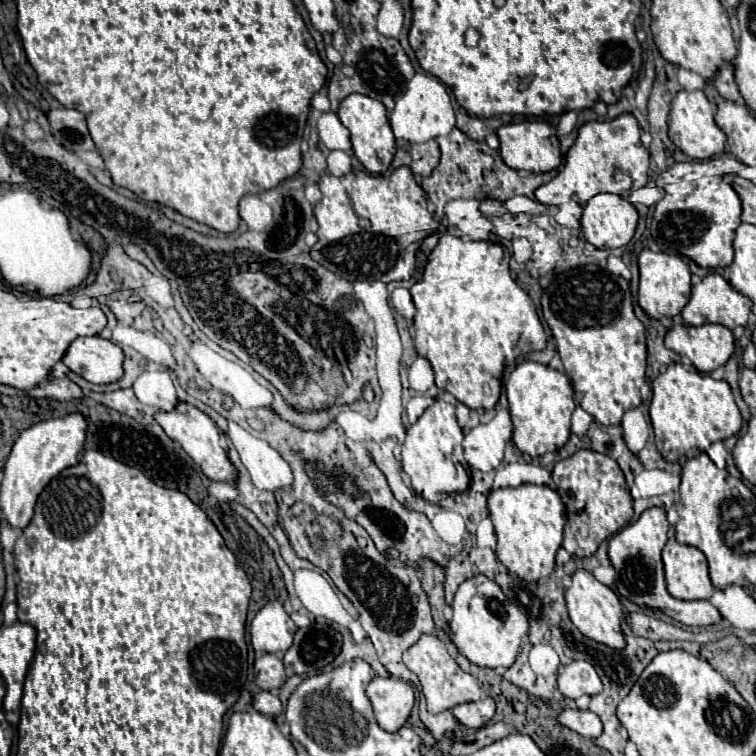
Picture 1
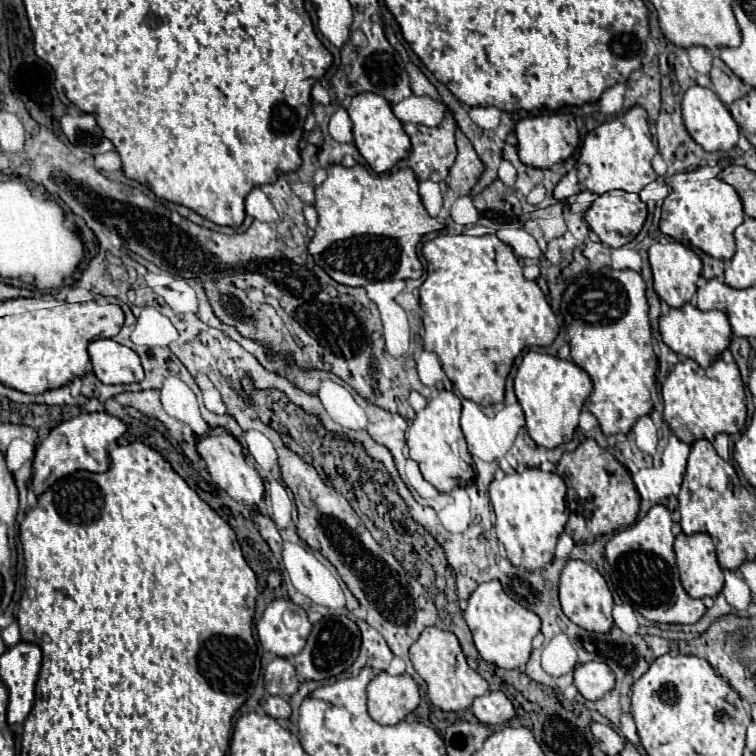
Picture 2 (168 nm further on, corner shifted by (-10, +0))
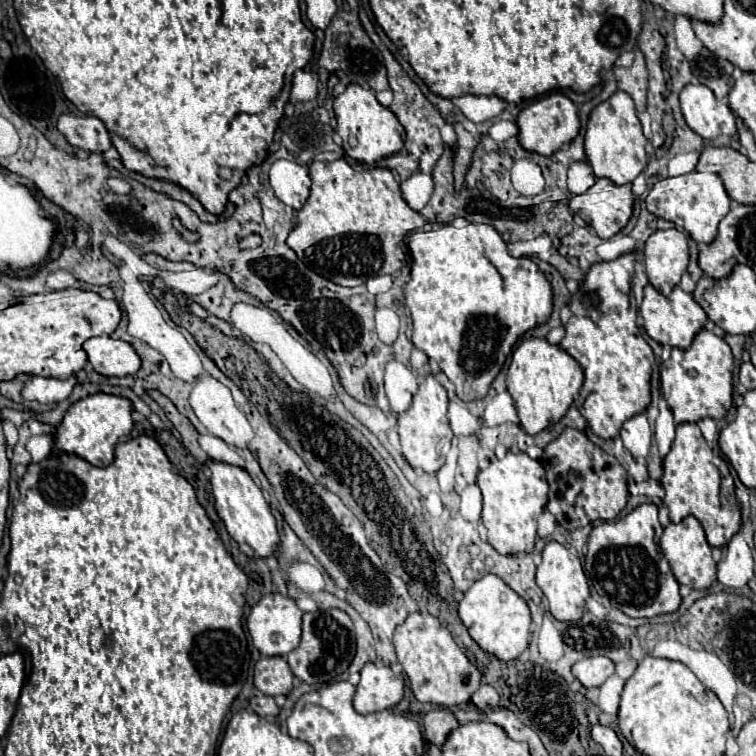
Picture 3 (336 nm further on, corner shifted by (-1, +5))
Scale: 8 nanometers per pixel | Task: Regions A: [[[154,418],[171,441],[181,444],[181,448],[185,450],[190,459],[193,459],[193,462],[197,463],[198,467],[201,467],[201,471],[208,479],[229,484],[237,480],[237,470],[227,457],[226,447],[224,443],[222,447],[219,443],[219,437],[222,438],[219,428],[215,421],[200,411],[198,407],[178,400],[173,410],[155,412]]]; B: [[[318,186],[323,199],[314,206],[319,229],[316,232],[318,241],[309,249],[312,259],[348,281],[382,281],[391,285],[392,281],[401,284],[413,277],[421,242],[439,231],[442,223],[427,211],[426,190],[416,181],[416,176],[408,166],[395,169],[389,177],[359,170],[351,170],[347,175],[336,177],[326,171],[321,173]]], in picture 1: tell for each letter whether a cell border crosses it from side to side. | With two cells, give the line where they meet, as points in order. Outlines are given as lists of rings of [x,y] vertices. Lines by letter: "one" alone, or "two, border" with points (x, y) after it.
A: one
B: one

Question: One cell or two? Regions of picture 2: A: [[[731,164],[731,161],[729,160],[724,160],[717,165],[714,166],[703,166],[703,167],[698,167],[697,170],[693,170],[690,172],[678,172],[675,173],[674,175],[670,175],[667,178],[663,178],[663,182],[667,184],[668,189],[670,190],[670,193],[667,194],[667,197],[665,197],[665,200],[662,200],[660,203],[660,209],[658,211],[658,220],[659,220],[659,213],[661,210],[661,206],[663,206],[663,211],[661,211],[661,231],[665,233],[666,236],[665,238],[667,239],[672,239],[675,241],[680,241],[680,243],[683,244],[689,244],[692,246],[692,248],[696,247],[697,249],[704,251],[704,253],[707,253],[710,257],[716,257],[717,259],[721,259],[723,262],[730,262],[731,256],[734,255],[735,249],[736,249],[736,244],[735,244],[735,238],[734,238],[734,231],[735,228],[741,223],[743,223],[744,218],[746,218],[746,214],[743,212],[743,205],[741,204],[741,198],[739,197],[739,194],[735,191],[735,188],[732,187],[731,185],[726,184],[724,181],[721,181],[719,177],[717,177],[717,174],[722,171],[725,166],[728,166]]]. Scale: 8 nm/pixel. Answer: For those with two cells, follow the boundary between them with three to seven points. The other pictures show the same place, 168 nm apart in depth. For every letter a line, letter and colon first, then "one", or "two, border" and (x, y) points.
A: one

